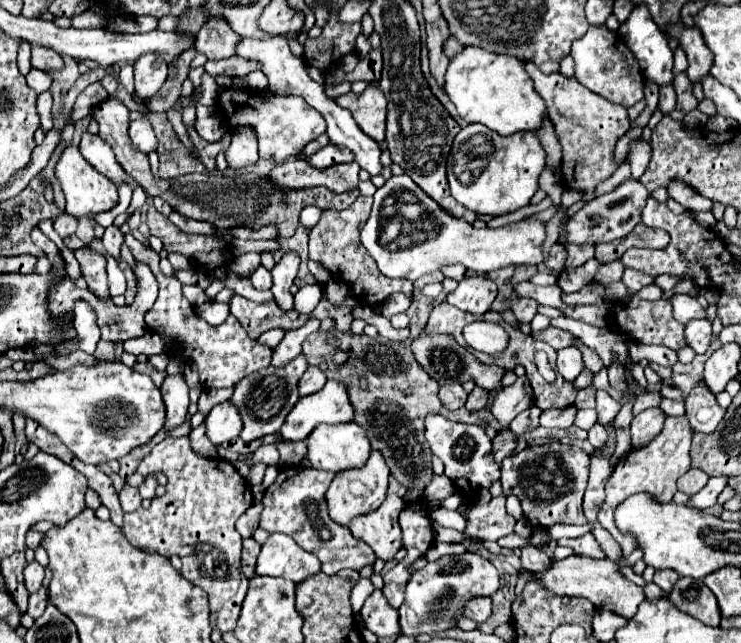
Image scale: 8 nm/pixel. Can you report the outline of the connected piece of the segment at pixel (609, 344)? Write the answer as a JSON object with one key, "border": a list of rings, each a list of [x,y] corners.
{"border":[[[557,317],[557,319],[551,319],[551,325],[559,327],[559,329],[567,329],[569,333],[573,333],[575,337],[579,337],[587,347],[595,349],[605,367],[611,367],[613,363],[625,367],[625,381],[627,381],[627,387],[631,387],[635,383],[635,379],[627,373],[627,345],[623,341],[621,335],[615,335],[613,331],[609,329],[597,329],[597,327],[591,327],[583,321],[575,321],[575,319],[569,319],[569,317]]]}

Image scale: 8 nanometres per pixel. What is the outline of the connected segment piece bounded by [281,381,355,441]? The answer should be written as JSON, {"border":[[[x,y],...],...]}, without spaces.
{"border":[[[327,381],[321,391],[301,397],[295,403],[281,427],[281,435],[283,439],[303,441],[321,423],[339,425],[353,421],[353,417],[355,411],[351,407],[347,387],[339,381]]]}

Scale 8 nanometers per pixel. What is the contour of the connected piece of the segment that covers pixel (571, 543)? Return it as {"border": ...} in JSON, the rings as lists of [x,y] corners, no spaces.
{"border":[[[591,533],[581,535],[577,539],[559,539],[557,541],[561,547],[569,547],[573,549],[575,555],[583,555],[583,557],[593,557],[593,559],[603,559],[605,553],[599,547],[599,543],[595,541],[595,537]]]}

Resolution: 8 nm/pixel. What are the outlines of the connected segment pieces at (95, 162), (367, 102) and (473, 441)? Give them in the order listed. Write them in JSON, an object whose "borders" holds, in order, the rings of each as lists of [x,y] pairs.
{"borders":[[[[85,133],[79,145],[79,151],[83,155],[83,159],[87,159],[101,175],[109,177],[117,187],[119,185],[129,185],[131,189],[137,187],[135,179],[131,179],[123,167],[117,163],[115,153],[111,151],[111,147],[107,143],[103,143],[103,139],[99,139],[97,135]]],[[[367,85],[367,89],[359,95],[345,93],[335,99],[337,105],[347,107],[357,125],[377,143],[385,139],[385,115],[387,115],[387,99],[379,85]]],[[[429,415],[425,419],[425,437],[431,445],[431,451],[445,463],[445,475],[467,499],[475,499],[481,489],[487,489],[493,481],[499,479],[499,463],[493,459],[493,445],[483,427],[447,421],[439,415]]]]}

